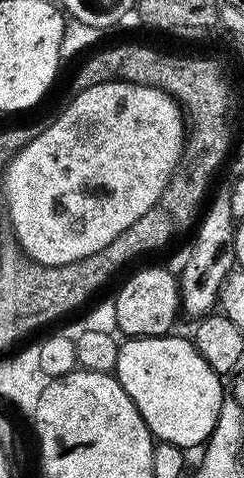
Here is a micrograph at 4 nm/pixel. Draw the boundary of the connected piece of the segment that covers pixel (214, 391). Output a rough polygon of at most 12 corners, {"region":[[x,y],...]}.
{"region":[[174,333],[119,344],[113,374],[156,440],[210,439],[225,383]]}

